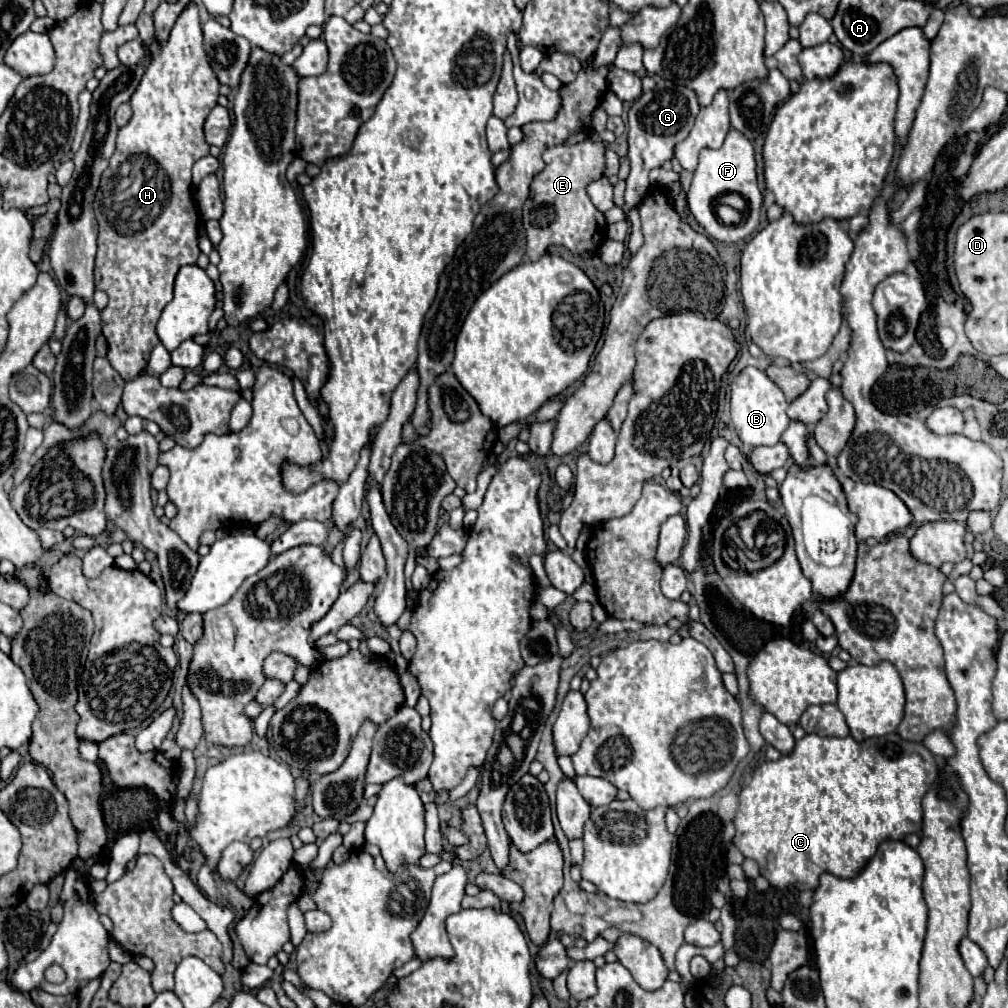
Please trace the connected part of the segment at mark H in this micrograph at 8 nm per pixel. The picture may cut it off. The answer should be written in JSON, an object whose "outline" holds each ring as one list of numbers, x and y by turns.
{"outline":[[194,2,178,16,170,38,160,54,150,60,140,86,130,98,132,118,118,130,116,152,110,166,102,172,100,188,96,192,94,210,100,224,98,254,94,268,94,282,98,290,108,294,108,306,102,310,102,334,108,342,108,362,126,380,134,380,146,368,150,352,160,344,156,336,156,322,164,306,172,300,172,286,178,270,184,264,196,264,198,248,198,210,192,198,192,166,198,158,208,154,208,144,202,126,210,110,218,104,218,78,212,72,204,42,198,8]]}

